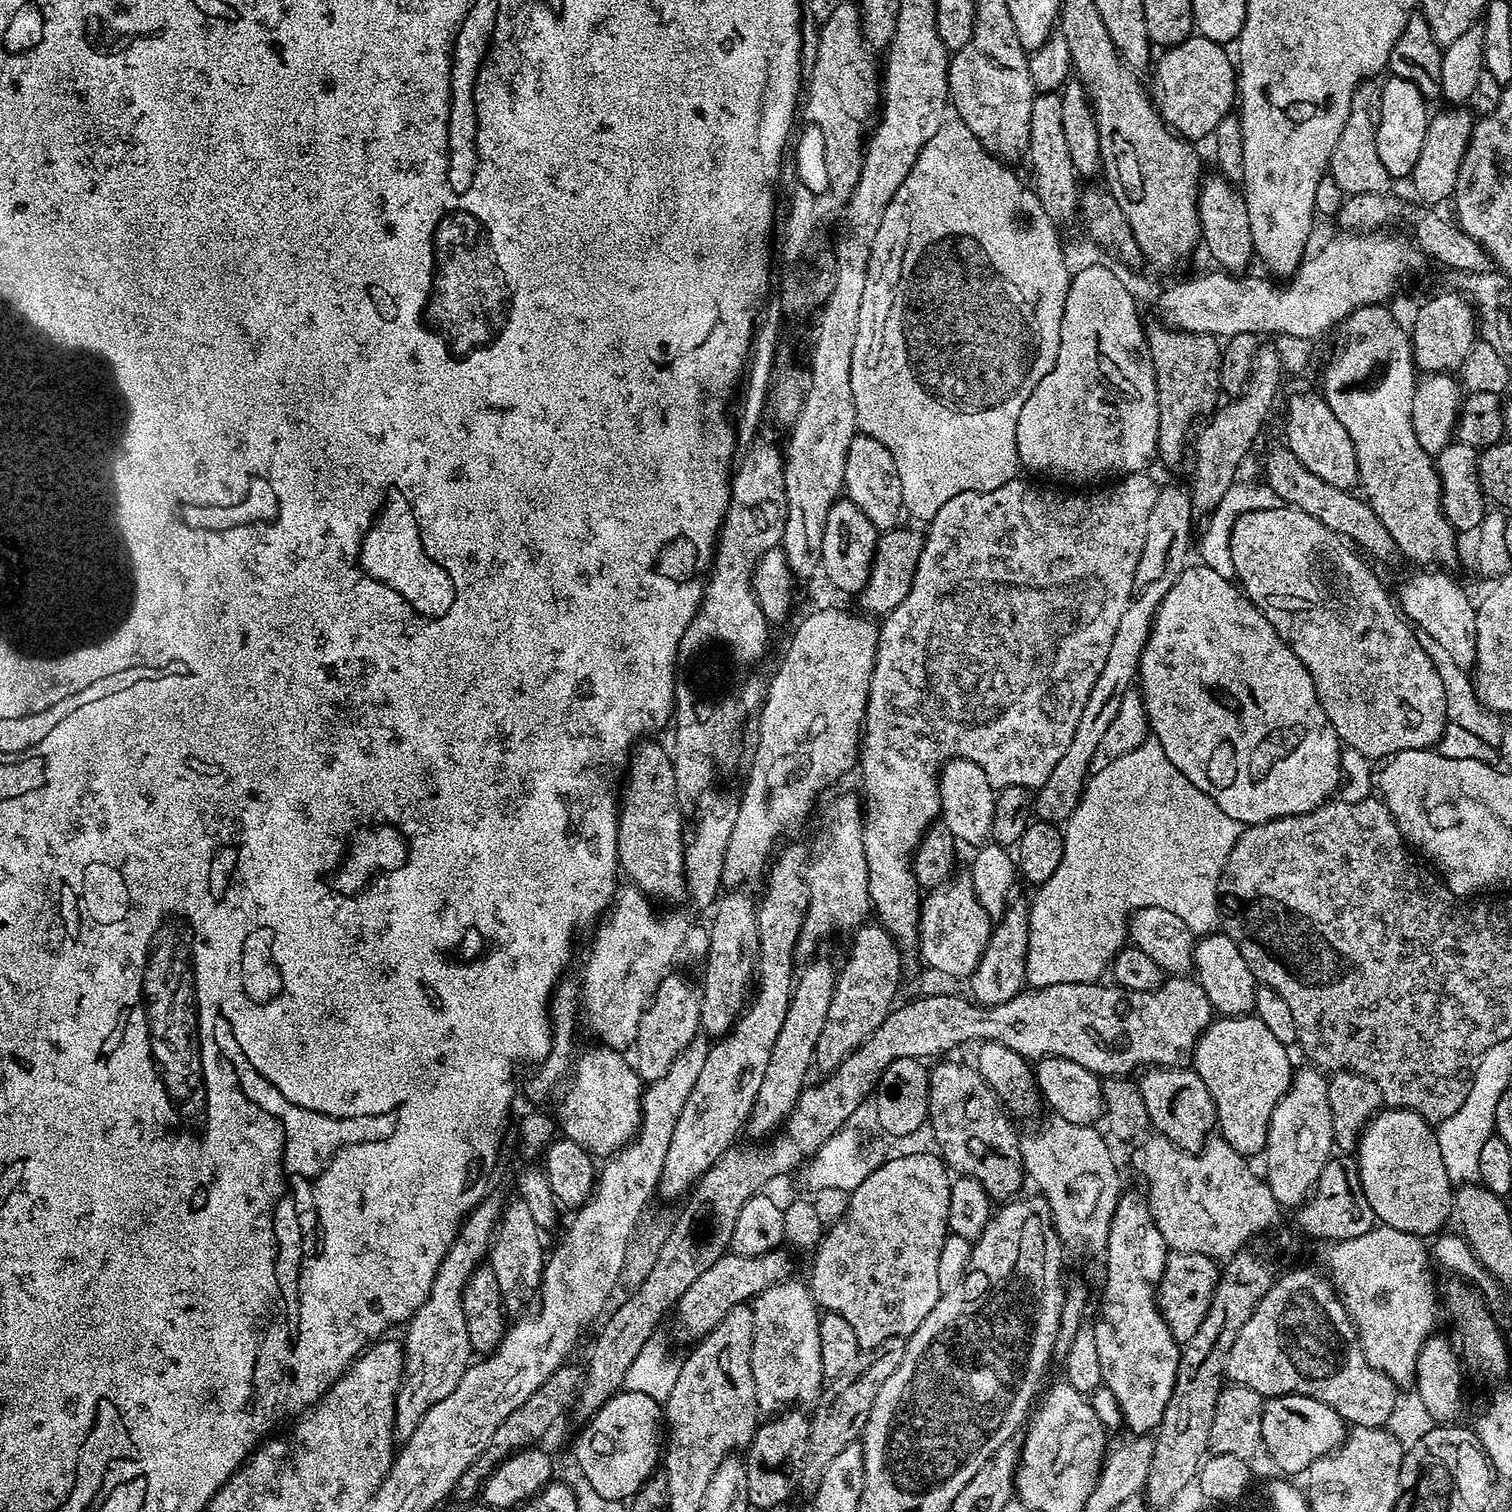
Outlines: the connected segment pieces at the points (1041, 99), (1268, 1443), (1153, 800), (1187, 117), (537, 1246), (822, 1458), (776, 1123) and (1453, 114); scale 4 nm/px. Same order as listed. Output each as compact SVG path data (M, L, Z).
M1056 92L1037 95L1030 110L1030 138L1027 159L1032 159L1032 176L1036 179L1038 207L1056 226L1078 216L1078 177L1074 162L1070 162L1070 150L1066 147L1066 133L1062 130L1060 97Z
M1274 1396L1265 1403L1262 1418L1262 1444L1272 1455L1272 1460L1281 1468L1281 1473L1299 1472L1304 1474L1315 1460L1332 1454L1344 1443L1346 1421L1335 1408L1326 1402L1309 1396Z
M1149 738L1142 742L1136 750L1122 754L1117 761L1111 762L1105 769L1092 772L1085 787L1084 795L1074 814L1062 828L1064 834L1064 853L1062 862L1057 864L1050 879L1043 881L1036 892L1036 901L1033 899L1028 913L1028 956L1026 958L1026 981L1032 988L1045 988L1058 986L1062 982L1071 984L1090 984L1101 979L1100 976L1109 971L1110 965L1125 947L1129 939L1128 925L1132 913L1140 908L1158 906L1162 910L1170 910L1170 914L1178 914L1186 926L1190 926L1193 934L1211 934L1217 931L1222 920L1222 909L1218 899L1220 890L1220 875L1224 864L1228 860L1230 850L1238 842L1242 826L1230 814L1226 814L1217 804L1209 798L1198 786L1194 786L1181 772L1166 758L1166 750L1162 750L1160 741Z
M1193 34L1174 47L1161 51L1155 61L1154 69L1156 73L1152 76L1152 88L1150 84L1150 95L1155 103L1156 110L1160 114L1161 120L1168 125L1171 131L1181 135L1189 142L1204 140L1213 135L1222 122L1234 108L1238 100L1238 68L1228 57L1229 49L1218 42L1210 42L1210 38Z
M516 1198L501 1211L501 1220L497 1224L496 1235L489 1247L488 1263L494 1270L498 1288L502 1291L505 1311L520 1311L531 1299L537 1297L544 1274L546 1248L542 1246L542 1230L531 1217L530 1208L524 1200Z
M895 1336L886 1338L886 1342L878 1342L878 1346L865 1348L854 1358L854 1362L850 1362L850 1366L846 1366L846 1370L842 1370L842 1374L831 1377L825 1383L820 1399L810 1412L810 1434L800 1467L798 1488L801 1493L805 1492L805 1497L816 1495L816 1487L822 1482L822 1474L826 1474L826 1466L830 1466L830 1462L834 1462L834 1458L838 1458L846 1446L861 1439L870 1406L874 1406L874 1398L878 1398L878 1390L882 1390L882 1382L886 1382L886 1378L898 1370L905 1343L905 1337Z
M812 960L801 972L799 969L786 1010L786 1022L782 1022L782 1030L778 1030L778 1042L774 1042L766 1075L762 1078L762 1086L758 1086L754 1106L748 1115L746 1132L752 1135L749 1137L771 1137L794 1110L806 1087L804 1079L808 1076L808 1067L811 1069L814 1064L818 1034L822 1034L822 1026L826 1026L826 1014L830 1010L837 975L837 969L832 969L826 960Z
M1448 106L1445 109L1445 112L1440 112L1437 116L1435 113L1429 119L1426 142L1422 142L1422 154L1418 162L1414 162L1414 170L1410 177L1410 183L1416 187L1416 196L1420 199L1417 201L1428 206L1440 206L1436 204L1453 199L1458 170L1462 166L1462 158L1472 137L1473 113L1464 106Z

